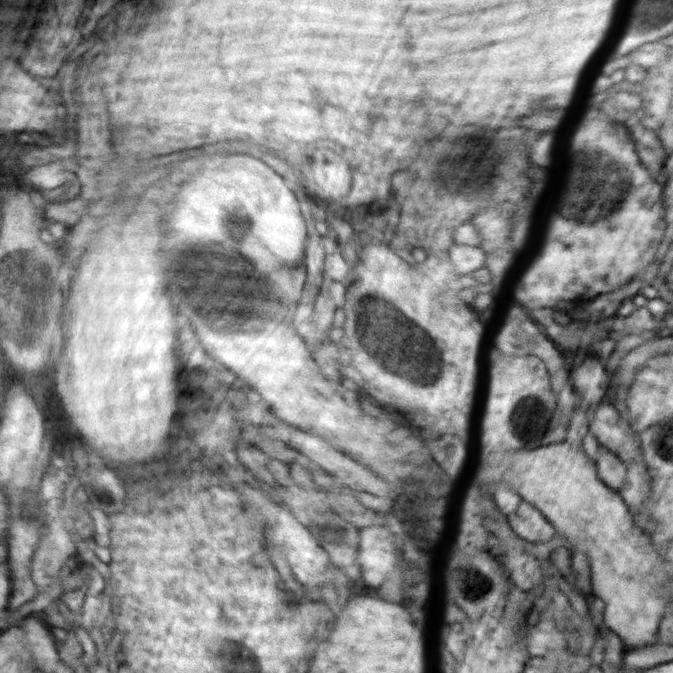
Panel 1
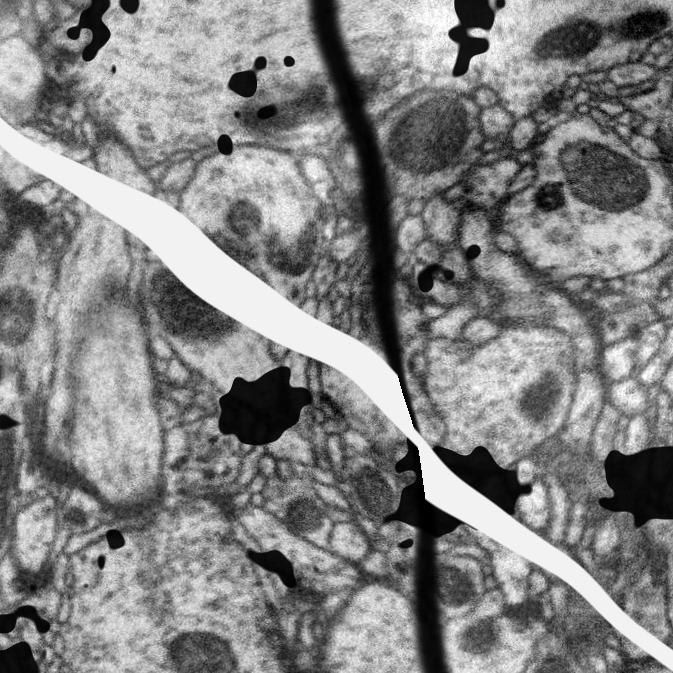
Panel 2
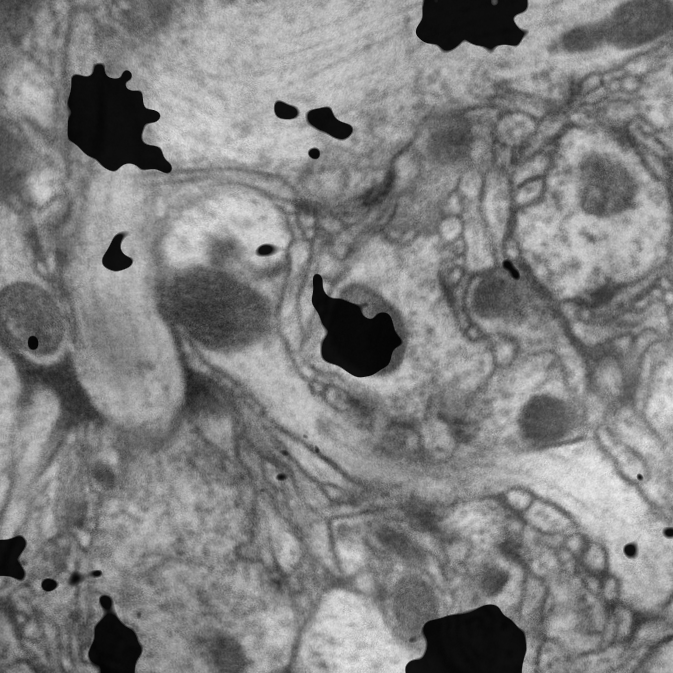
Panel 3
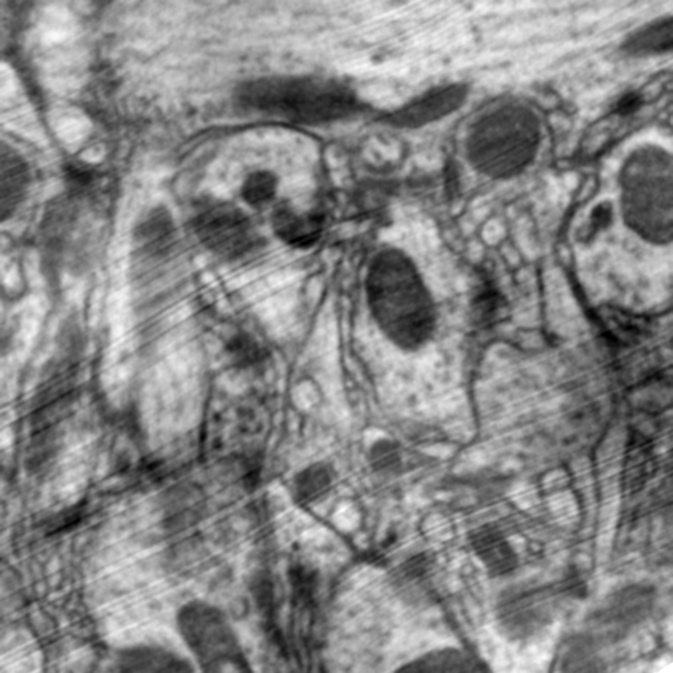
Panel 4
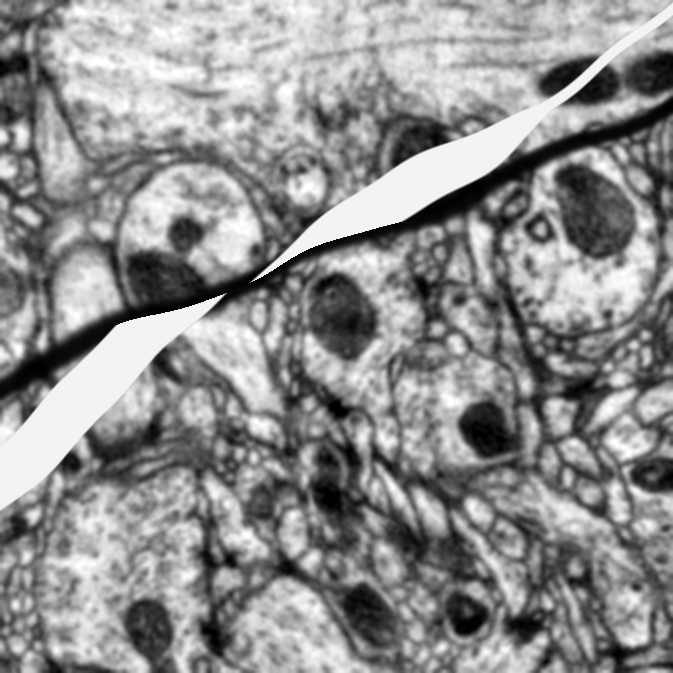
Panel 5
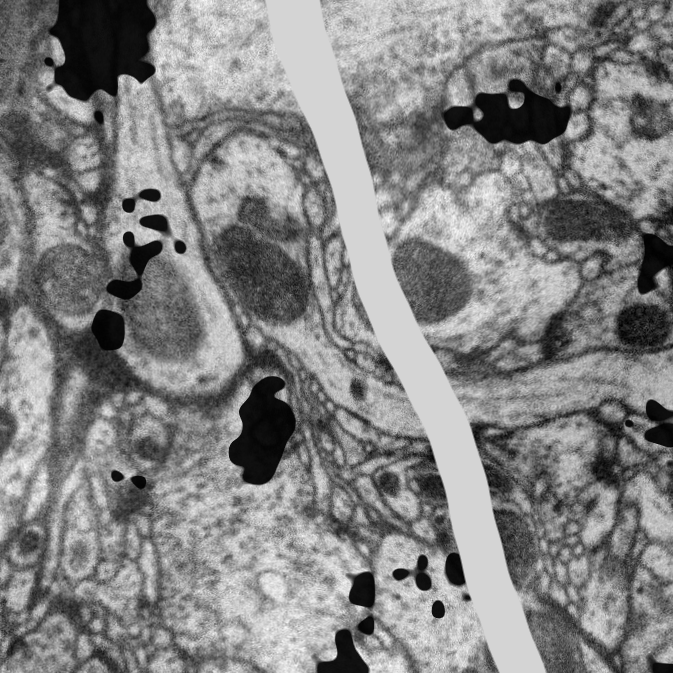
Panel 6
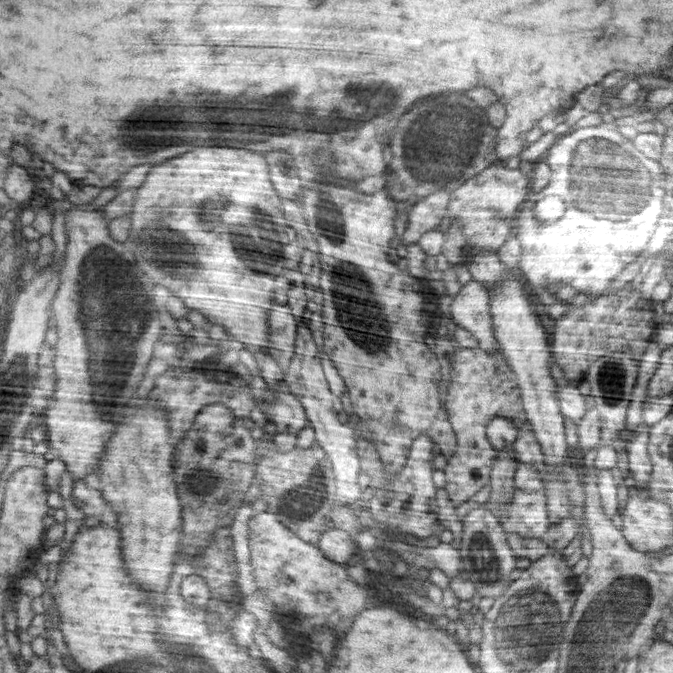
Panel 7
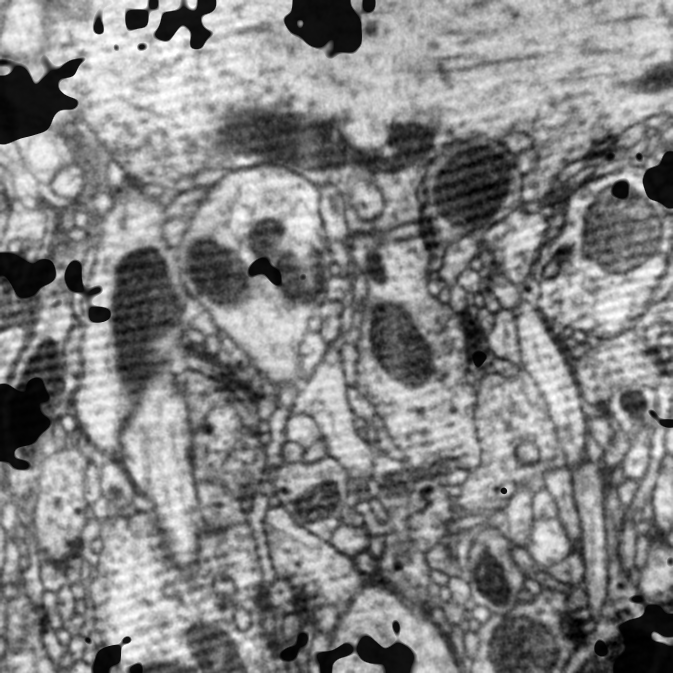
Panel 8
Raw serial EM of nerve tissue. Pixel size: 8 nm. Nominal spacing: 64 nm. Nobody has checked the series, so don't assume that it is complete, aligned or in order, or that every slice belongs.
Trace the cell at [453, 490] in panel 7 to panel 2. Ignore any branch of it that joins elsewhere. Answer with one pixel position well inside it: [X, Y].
[505, 396]

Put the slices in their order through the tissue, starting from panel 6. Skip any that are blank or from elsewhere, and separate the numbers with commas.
6, 3, 1, 5, 2, 4, 8, 7

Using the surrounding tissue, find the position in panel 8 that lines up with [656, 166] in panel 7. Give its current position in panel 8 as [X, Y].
[669, 219]

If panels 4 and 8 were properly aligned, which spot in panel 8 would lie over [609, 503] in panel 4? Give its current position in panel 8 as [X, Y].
[593, 538]

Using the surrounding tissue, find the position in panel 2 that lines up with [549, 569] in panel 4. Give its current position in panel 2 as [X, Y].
[504, 593]

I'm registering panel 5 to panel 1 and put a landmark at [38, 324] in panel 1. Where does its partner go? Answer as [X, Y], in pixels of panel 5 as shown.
[17, 309]

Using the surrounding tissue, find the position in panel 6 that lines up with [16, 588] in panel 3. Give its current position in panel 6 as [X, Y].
[79, 584]

